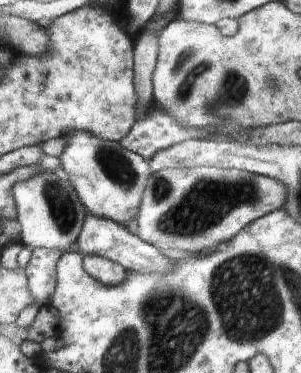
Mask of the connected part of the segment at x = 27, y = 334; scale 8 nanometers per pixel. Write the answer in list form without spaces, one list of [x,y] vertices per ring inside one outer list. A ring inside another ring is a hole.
[[[50,303],[41,308],[36,320],[29,327],[19,327],[18,340],[20,342],[44,342],[46,338],[60,335],[63,323],[61,310]]]

